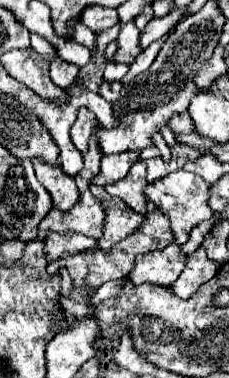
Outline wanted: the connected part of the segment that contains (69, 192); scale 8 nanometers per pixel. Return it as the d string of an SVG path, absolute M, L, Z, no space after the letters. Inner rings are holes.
M36 159L32 163L36 169L38 181L52 195L54 207L58 207L62 211L70 209L78 201L78 189L74 185L74 179L68 177L60 167L48 167L48 163L44 163L44 159Z

